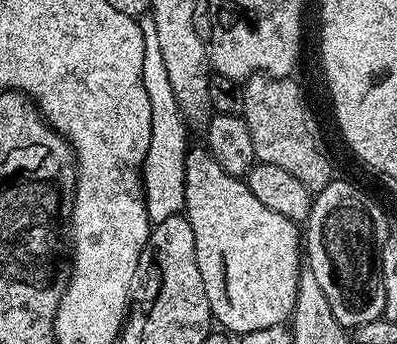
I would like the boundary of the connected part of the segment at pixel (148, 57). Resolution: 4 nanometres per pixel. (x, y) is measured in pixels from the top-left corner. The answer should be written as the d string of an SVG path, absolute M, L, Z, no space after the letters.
M146 31L143 35L143 87L151 99L151 147L143 166L145 206L150 222L167 219L172 213L181 213L185 207L185 155L191 148L187 122L171 89L171 78L163 63L163 50L159 48L159 35Z

